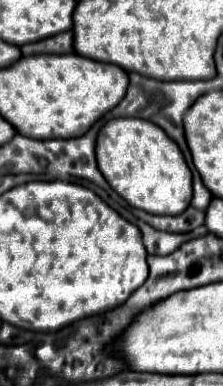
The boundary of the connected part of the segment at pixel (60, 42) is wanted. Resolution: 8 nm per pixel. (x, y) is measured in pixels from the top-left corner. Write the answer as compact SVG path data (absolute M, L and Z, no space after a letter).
M65 31L37 43L29 43L21 47L23 55L37 55L37 53L73 53L73 33Z

